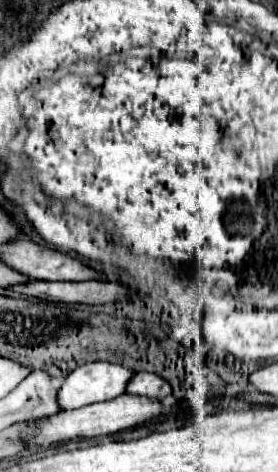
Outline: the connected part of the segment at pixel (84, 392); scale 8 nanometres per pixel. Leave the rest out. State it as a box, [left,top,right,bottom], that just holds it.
[58,361,136,409]

